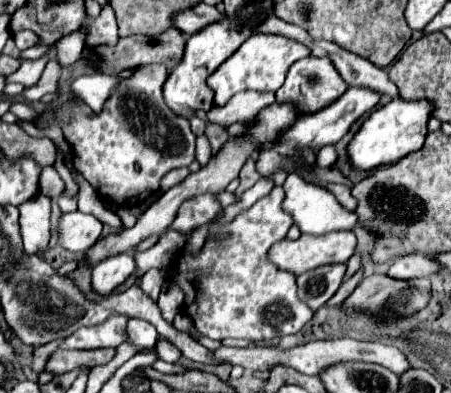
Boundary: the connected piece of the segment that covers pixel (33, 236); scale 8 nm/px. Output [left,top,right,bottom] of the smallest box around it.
[19,194,51,254]

